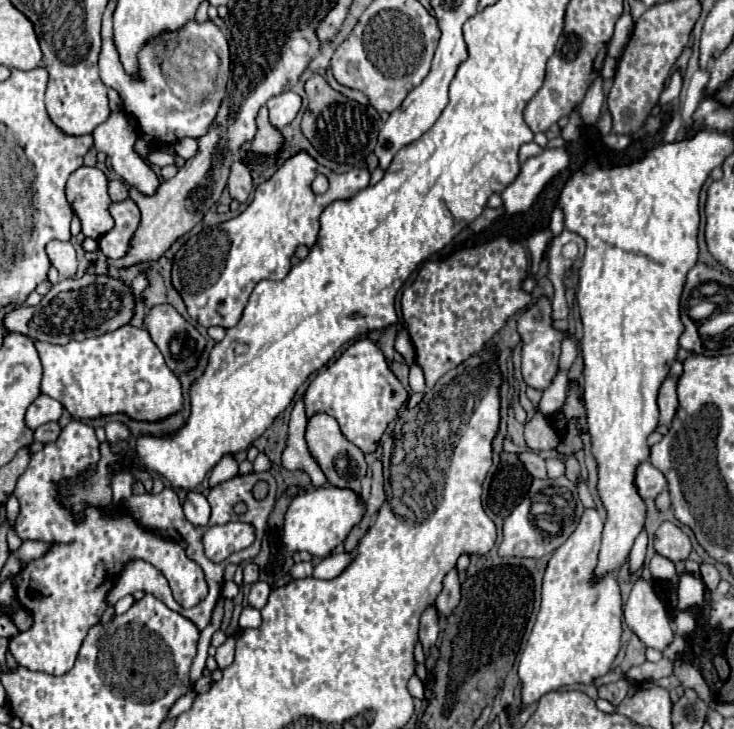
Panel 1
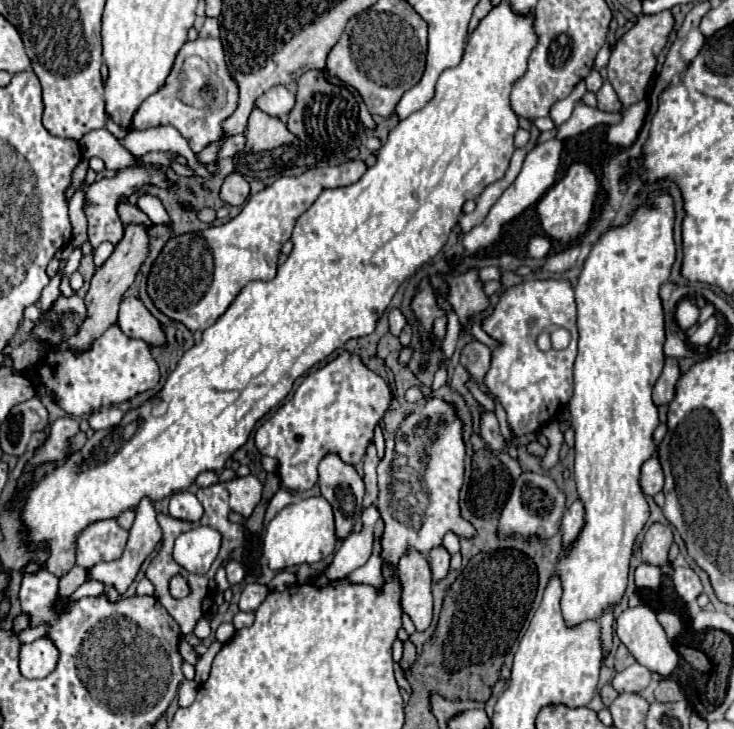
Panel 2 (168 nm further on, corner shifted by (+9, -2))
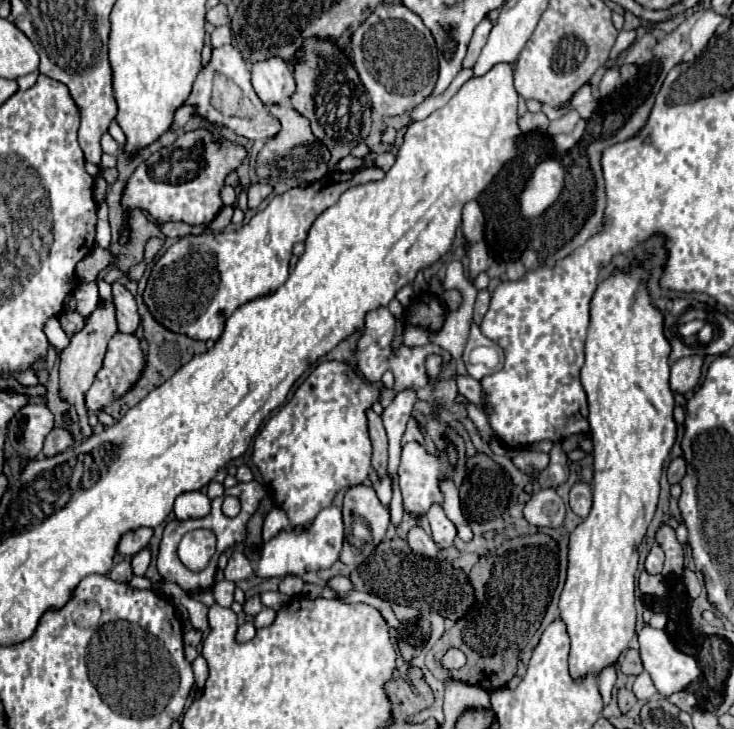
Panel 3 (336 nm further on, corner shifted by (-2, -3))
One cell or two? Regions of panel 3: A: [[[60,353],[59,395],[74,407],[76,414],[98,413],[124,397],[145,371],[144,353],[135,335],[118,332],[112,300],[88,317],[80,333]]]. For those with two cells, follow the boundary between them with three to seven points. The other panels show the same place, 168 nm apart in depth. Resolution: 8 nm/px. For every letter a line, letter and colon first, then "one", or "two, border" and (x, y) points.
A: two, border (117, 331), (109, 340), (102, 363), (85, 393), (84, 400), (87, 412)

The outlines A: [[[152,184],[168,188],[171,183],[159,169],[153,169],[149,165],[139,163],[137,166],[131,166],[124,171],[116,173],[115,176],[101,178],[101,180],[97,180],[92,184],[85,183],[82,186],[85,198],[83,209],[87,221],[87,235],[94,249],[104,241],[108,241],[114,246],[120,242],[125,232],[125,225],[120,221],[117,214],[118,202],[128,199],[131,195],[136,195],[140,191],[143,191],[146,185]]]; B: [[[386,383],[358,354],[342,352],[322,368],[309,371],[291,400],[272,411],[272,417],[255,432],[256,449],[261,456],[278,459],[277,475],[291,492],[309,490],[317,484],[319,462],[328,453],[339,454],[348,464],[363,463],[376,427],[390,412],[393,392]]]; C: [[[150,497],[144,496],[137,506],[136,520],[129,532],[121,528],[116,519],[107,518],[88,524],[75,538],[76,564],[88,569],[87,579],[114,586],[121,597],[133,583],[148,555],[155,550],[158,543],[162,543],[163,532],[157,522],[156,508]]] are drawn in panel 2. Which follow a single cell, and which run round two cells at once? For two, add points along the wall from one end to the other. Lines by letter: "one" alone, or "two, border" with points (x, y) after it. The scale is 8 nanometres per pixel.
A: one
B: one
C: two, border (129, 532), (123, 551), (118, 559), (101, 561), (89, 567)

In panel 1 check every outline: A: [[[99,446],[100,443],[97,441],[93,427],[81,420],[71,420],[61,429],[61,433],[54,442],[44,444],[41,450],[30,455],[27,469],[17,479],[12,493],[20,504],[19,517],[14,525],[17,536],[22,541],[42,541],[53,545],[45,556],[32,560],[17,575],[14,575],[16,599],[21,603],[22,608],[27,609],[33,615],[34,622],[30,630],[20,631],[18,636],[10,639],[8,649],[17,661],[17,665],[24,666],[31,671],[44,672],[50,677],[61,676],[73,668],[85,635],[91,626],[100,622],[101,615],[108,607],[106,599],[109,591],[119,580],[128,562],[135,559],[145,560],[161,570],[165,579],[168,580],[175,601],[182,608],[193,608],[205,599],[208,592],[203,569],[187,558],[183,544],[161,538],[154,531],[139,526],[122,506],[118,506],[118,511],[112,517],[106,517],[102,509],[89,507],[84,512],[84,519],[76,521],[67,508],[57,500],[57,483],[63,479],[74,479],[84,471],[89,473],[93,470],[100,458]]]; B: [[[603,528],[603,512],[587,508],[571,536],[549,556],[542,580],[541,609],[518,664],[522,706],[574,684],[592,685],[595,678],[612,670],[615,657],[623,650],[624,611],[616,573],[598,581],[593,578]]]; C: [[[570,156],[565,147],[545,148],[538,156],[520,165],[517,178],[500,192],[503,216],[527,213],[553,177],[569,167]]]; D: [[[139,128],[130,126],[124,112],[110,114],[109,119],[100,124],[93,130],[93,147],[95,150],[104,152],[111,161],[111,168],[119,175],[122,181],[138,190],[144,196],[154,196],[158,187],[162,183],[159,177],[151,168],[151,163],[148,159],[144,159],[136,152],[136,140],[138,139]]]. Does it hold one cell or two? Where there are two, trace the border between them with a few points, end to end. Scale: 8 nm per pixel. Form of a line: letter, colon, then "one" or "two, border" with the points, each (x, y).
A: one
B: one
C: one
D: one

